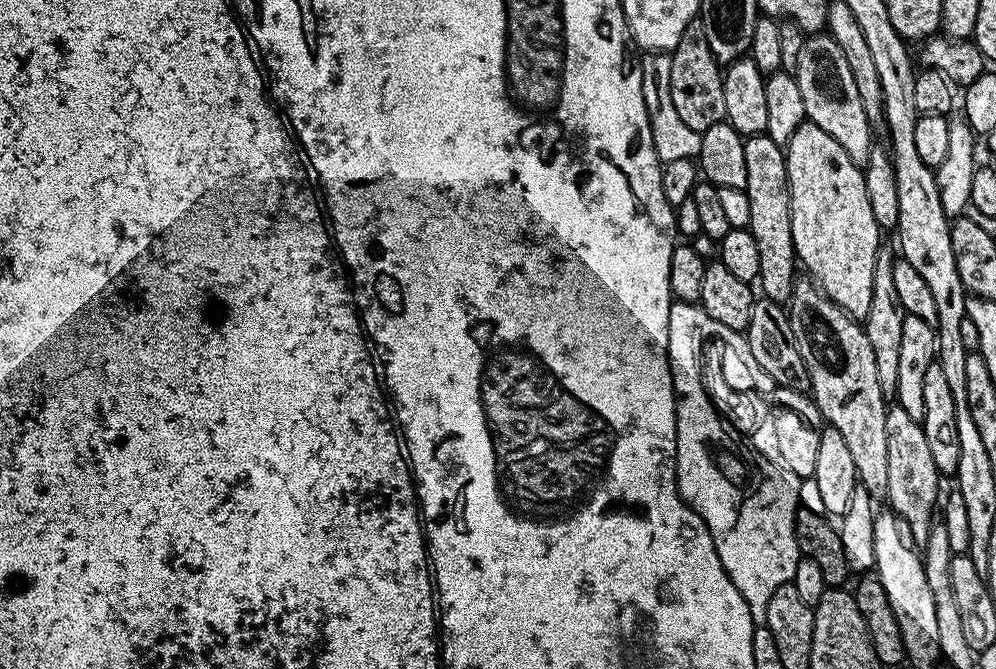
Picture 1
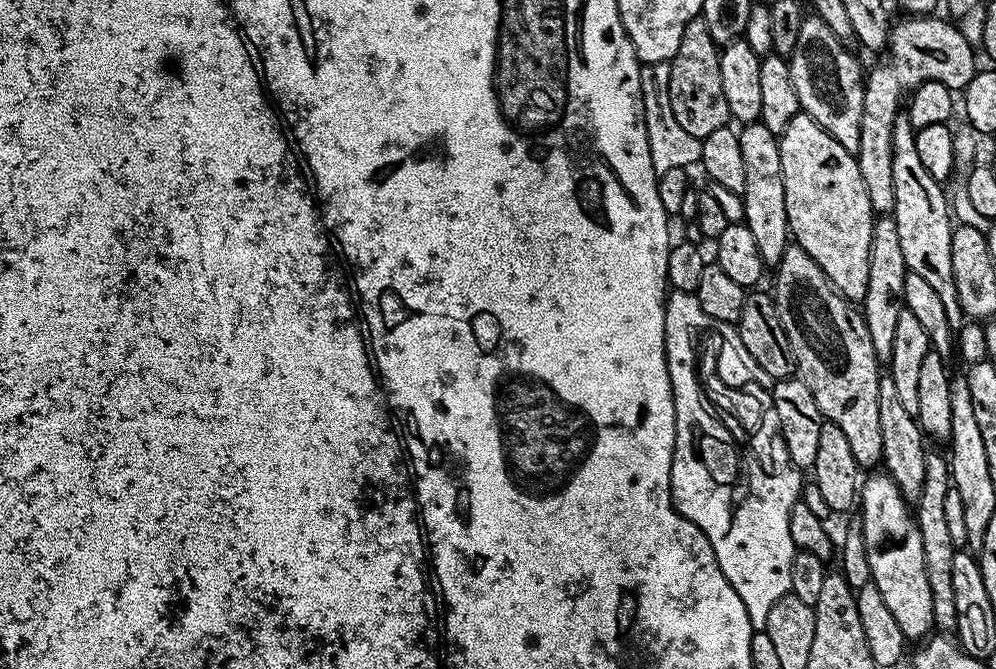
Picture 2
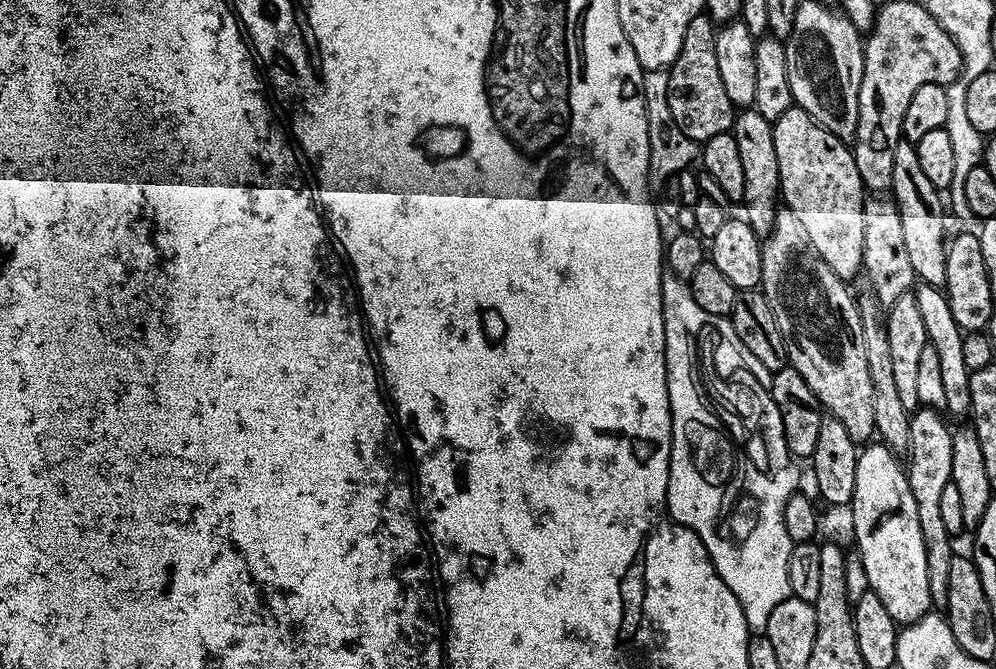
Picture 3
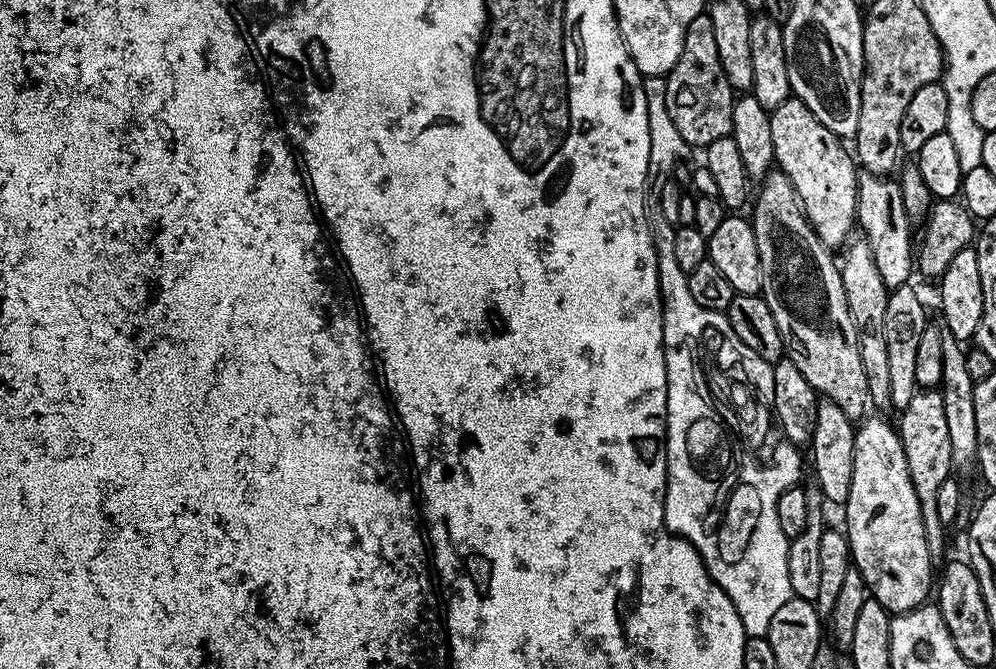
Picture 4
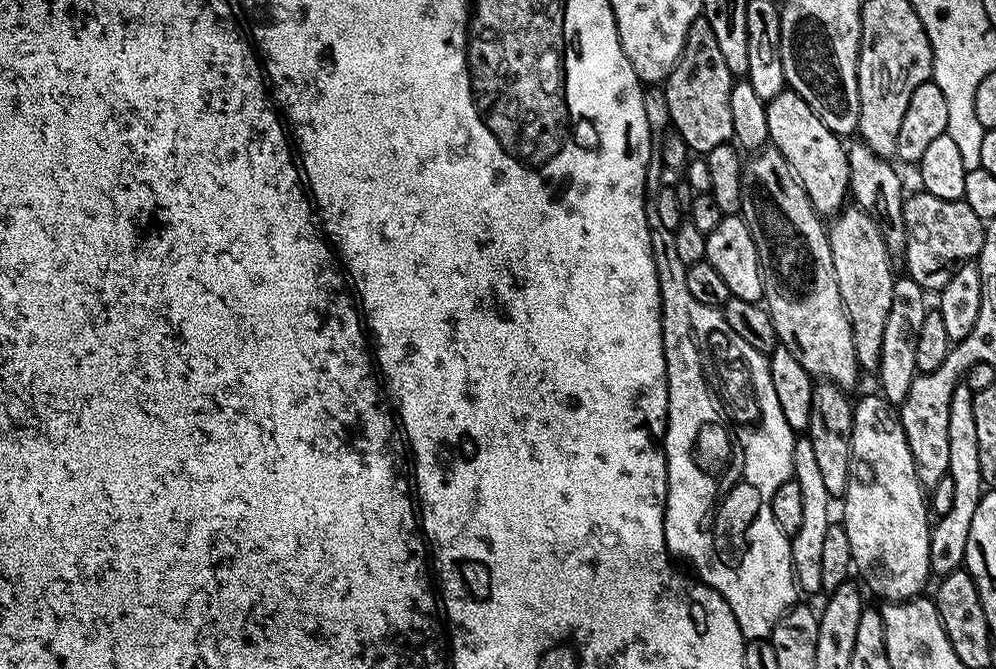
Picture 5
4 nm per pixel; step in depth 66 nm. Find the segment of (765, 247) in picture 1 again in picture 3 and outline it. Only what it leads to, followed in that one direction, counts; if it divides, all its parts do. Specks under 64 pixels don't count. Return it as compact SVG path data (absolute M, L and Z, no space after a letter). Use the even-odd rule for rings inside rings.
M744 110L733 119L730 129L734 142L738 142L738 155L742 162L742 170L746 174L742 201L745 208L742 216L761 238L771 232L778 211L778 201L781 199L778 153L774 150L772 126L773 121L762 118L762 114L758 114L755 110Z

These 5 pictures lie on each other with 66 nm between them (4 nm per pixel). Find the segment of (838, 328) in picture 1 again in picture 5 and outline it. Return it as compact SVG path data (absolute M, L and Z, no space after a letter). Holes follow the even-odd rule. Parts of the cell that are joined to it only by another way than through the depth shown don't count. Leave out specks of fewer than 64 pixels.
M765 146L744 160L739 215L743 216L760 259L763 303L774 322L777 341L817 381L852 390L862 375L854 354L854 334L838 294L828 230L794 170L777 148Z

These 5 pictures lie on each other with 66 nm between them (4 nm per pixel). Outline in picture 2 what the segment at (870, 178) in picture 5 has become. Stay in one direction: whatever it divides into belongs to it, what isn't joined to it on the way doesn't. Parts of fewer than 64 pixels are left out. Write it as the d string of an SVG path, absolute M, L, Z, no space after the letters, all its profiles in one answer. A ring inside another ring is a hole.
M881 215L872 225L870 282L866 282L866 294L862 301L862 315L866 322L866 330L870 330L870 342L874 342L874 354L881 362L891 361L898 314L906 311L904 290L907 273L906 258L902 258L902 246L898 239L898 226L891 215Z

